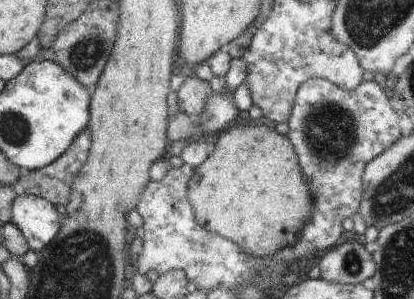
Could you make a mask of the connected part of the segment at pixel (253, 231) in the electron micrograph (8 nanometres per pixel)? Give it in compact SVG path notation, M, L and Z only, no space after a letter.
M265 124L257 125L235 125L229 129L223 130L216 144L213 146L212 154L201 164L193 170L192 179L189 180L187 186L187 199L191 204L194 211L194 218L199 222L206 230L219 234L225 239L234 241L239 244L251 257L269 258L270 263L273 263L273 257L282 250L286 250L291 247L298 240L298 231L300 236L300 229L306 224L309 214L314 208L314 201L310 189L308 188L308 182L302 174L301 167L297 165L297 155L293 151L294 147L287 139L287 136L277 133L272 127Z

